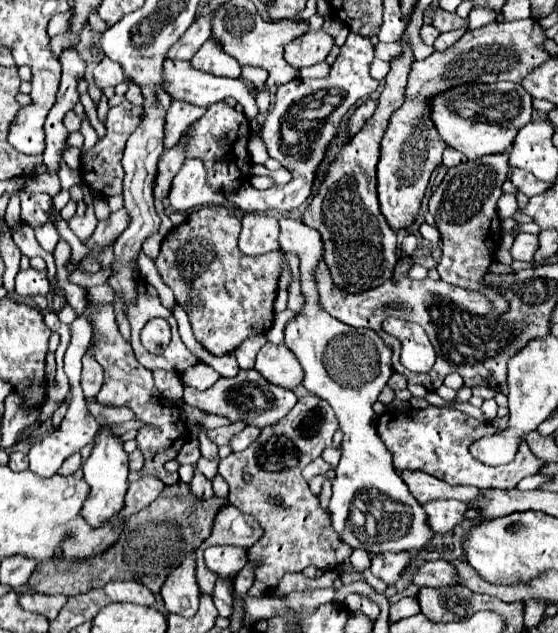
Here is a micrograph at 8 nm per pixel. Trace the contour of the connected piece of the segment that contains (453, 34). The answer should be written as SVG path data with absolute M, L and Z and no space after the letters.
M459 28L459 30L451 30L451 32L447 32L447 34L441 34L441 36L435 40L433 48L439 50L439 52L443 52L443 50L447 50L449 46L453 46L465 32L467 32L467 28Z

